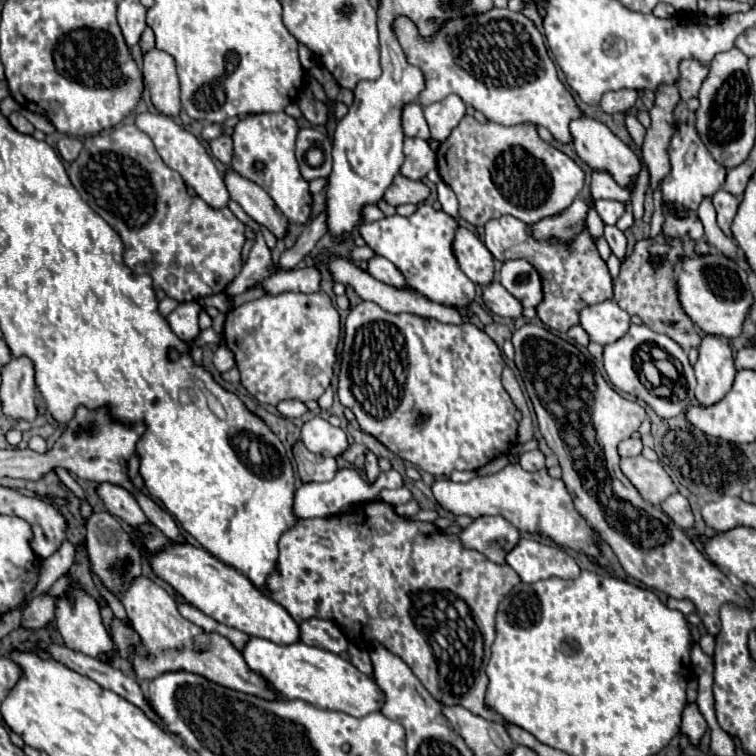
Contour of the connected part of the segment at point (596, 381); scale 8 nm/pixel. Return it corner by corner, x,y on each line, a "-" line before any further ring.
524,324
512,334
512,344
516,350
516,358
514,358
516,366
520,370
520,376
524,380
524,386
528,390
528,396
538,416
540,432
546,444
550,446
550,450
558,456
558,462
562,466
562,480
574,498
574,506
580,512
580,516
588,520
600,532
600,536
610,544
610,548
618,556
626,574
648,588
664,592
666,596
672,596
678,600
686,598
694,602
696,612
702,618
702,624
712,636
720,632
722,604
730,602
740,608
752,610
752,598
748,596
748,592
740,584
732,584
722,570
710,564
692,544
692,540
660,508
644,502
638,490
620,472
620,466
618,466
620,456
616,452
616,446
620,440
630,438
630,434
640,428
642,420
646,418
646,410
638,402
626,400
618,392
614,392
606,384
606,380
602,378
594,362
590,368
590,360
574,344
562,340
560,336
552,334
546,328

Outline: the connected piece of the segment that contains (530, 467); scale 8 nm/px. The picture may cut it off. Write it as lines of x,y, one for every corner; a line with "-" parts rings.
532,450
532,452
526,452
520,456
520,462
518,462
524,470
528,472
534,472
534,470
540,470
544,468
544,454
540,450

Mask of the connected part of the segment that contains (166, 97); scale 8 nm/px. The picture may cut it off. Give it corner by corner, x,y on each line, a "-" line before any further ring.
156,48
150,50
144,56
144,80
156,110
160,110
166,116
178,116
182,110
182,102
172,56

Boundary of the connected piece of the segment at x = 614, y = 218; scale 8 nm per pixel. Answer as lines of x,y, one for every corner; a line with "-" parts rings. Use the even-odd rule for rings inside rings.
596,200
596,212
604,224
616,224
624,214
624,204
616,200

